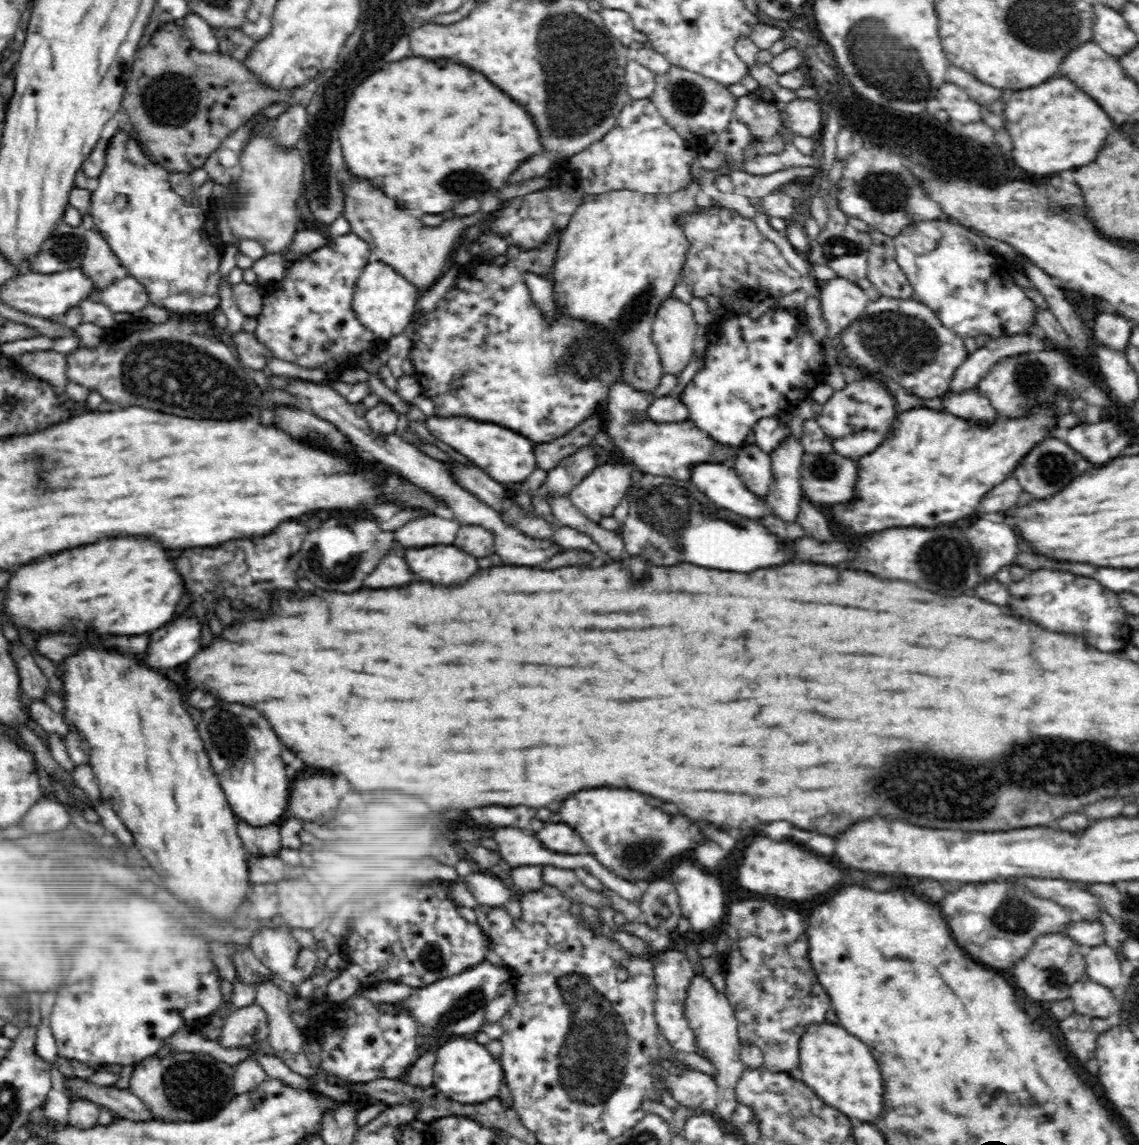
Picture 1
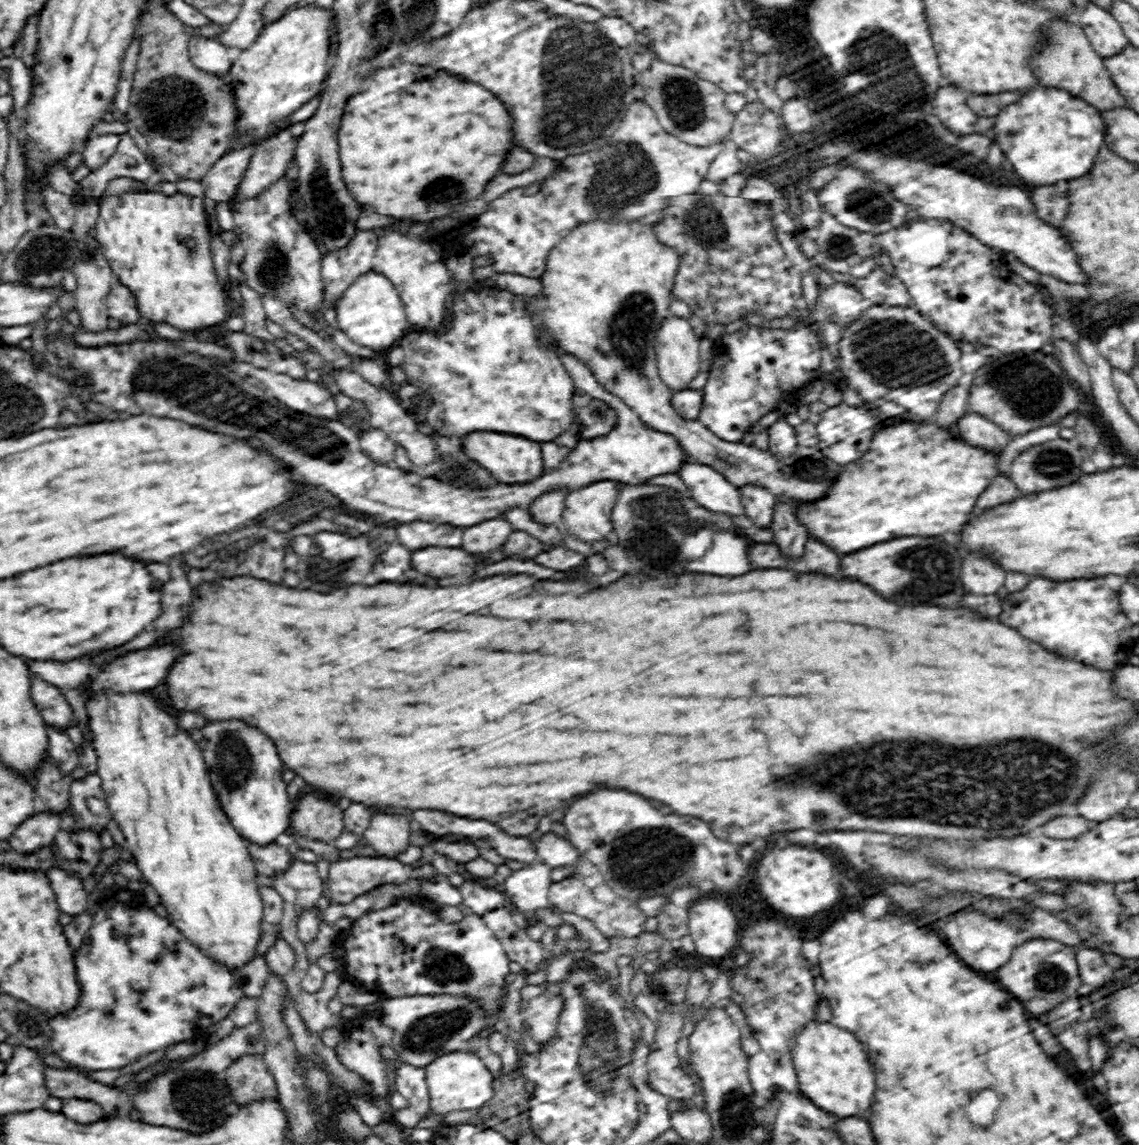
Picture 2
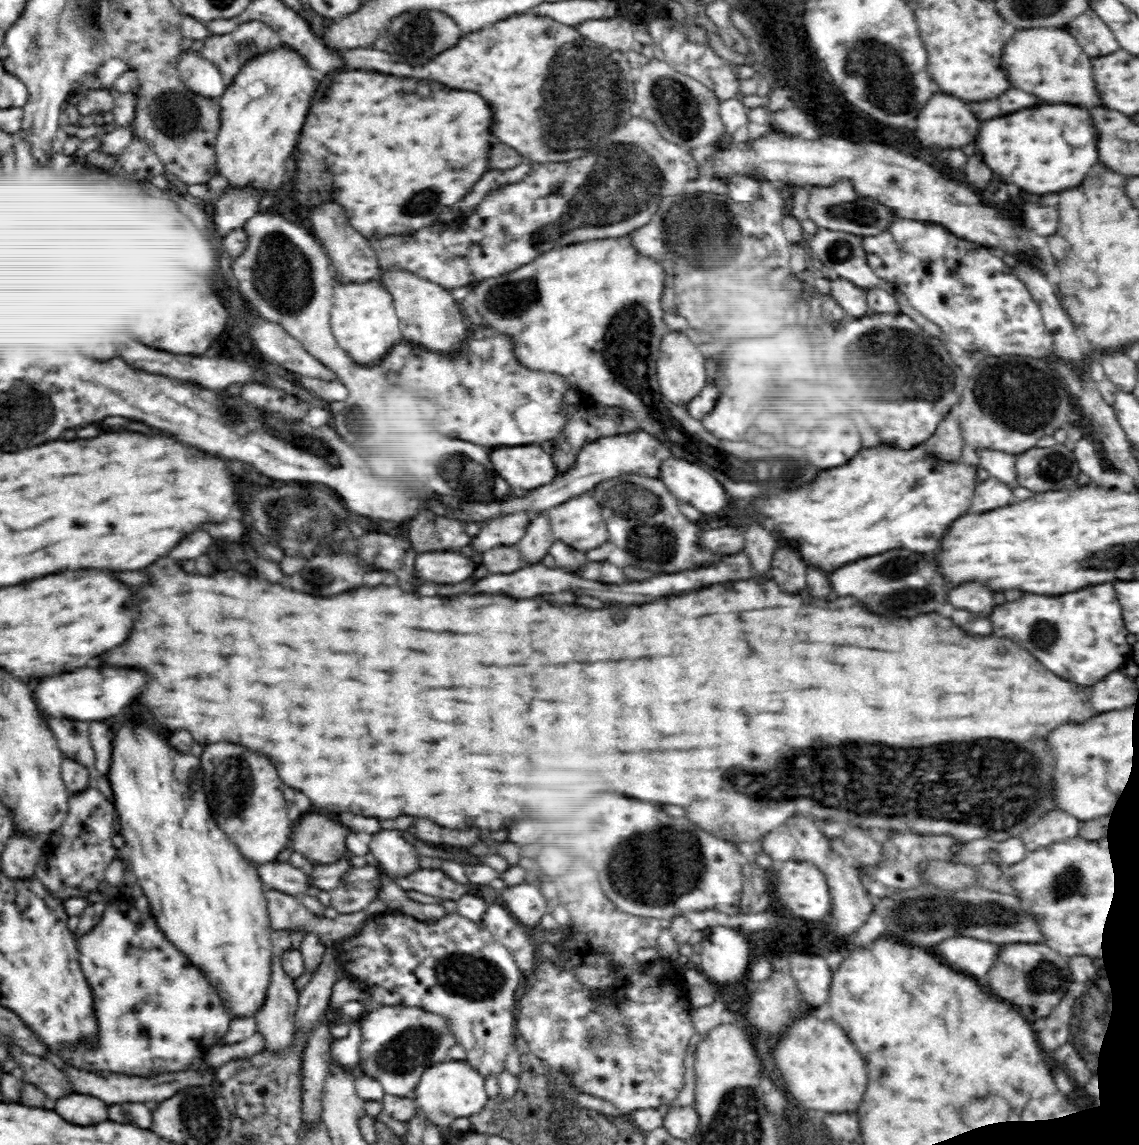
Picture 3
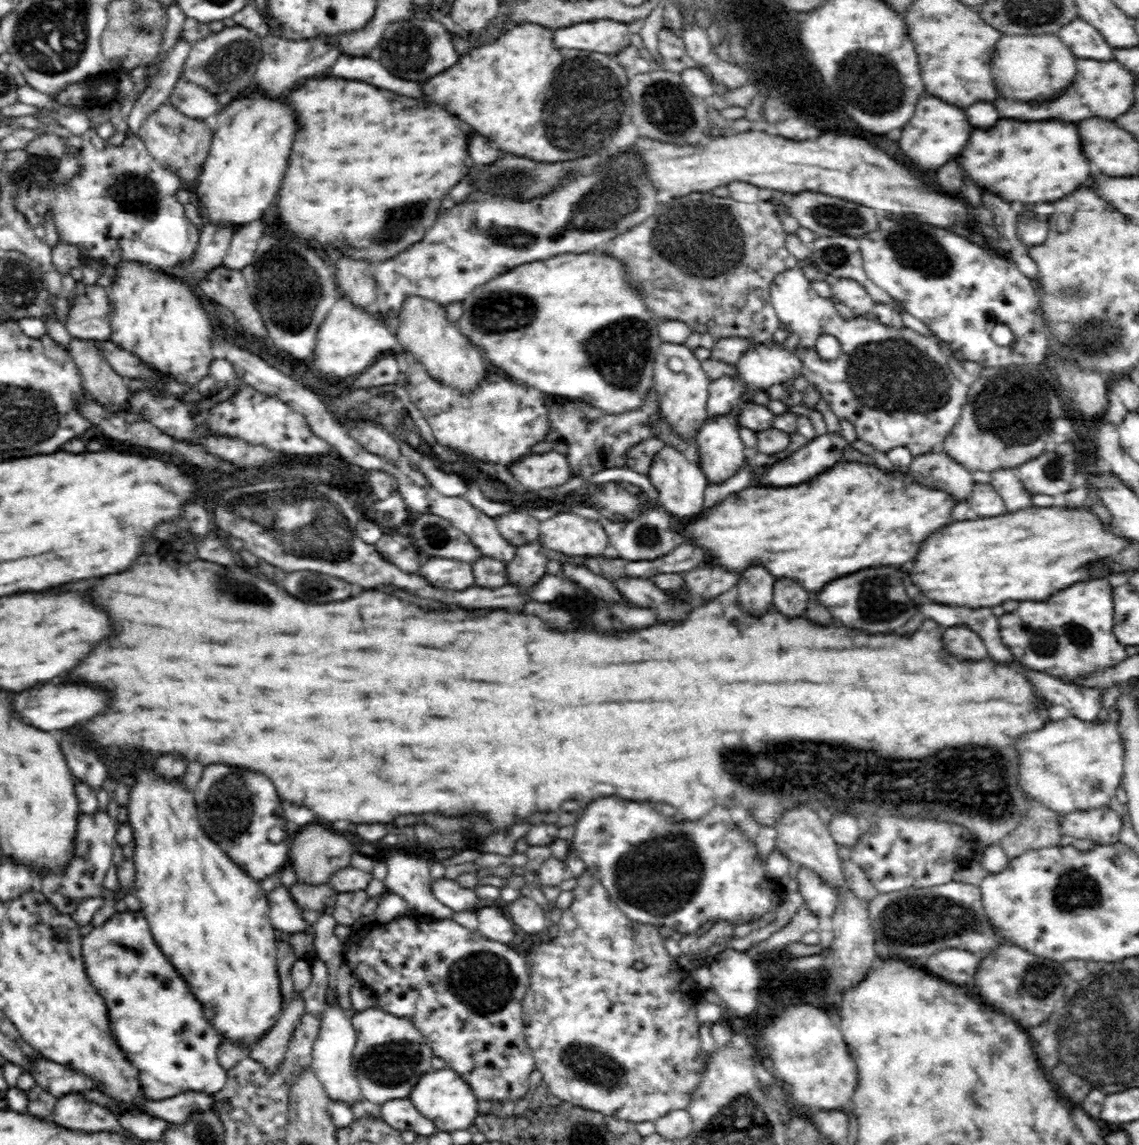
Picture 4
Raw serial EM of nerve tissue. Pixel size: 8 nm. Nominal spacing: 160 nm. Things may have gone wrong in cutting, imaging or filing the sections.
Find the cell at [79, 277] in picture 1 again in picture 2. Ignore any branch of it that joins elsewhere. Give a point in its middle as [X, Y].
[3, 305]

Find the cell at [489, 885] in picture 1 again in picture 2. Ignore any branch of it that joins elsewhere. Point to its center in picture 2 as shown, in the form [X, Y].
[480, 899]

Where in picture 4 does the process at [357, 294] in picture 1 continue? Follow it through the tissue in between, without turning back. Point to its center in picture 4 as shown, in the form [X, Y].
[351, 339]

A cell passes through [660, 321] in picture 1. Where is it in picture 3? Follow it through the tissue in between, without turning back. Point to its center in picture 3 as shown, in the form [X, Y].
[681, 369]

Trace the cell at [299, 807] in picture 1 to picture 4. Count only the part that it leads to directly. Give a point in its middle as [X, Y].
[316, 855]

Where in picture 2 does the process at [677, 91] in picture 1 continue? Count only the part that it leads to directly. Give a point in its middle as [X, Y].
[694, 110]

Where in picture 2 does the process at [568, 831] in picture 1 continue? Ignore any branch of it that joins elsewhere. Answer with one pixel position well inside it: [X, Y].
[552, 850]

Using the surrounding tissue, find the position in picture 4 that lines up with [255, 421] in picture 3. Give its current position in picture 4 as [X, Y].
[255, 421]

